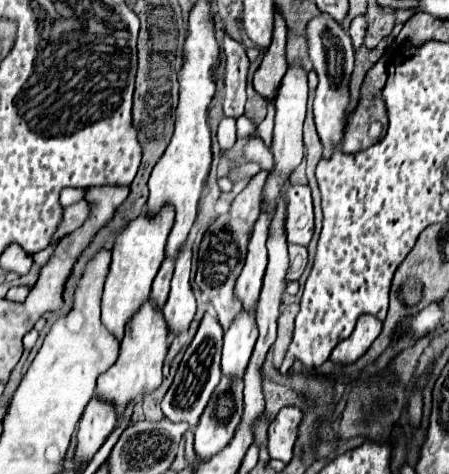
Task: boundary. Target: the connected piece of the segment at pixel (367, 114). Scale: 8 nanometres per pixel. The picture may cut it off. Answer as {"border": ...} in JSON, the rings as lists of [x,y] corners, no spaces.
{"border":[[[360,96],[358,106],[348,114],[346,126],[344,126],[344,136],[340,142],[340,150],[354,154],[360,150],[366,150],[372,146],[376,140],[368,136],[368,126],[372,122],[380,122],[384,128],[388,124],[388,116],[384,112],[384,104],[380,100],[372,100],[372,96]]]}

